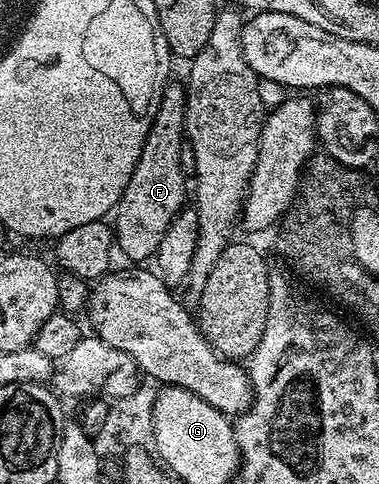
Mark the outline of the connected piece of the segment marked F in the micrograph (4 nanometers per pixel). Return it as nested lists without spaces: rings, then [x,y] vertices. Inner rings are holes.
[[[169,82],[164,85],[164,95],[144,139],[134,174],[130,174],[130,182],[126,182],[126,190],[122,190],[122,198],[114,209],[115,247],[126,259],[140,260],[136,262],[148,262],[155,257],[166,230],[170,230],[176,215],[186,207],[184,168],[180,165],[180,147],[184,148],[186,144],[185,105],[181,100],[185,95],[185,85]]]

